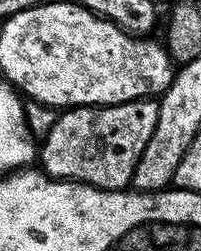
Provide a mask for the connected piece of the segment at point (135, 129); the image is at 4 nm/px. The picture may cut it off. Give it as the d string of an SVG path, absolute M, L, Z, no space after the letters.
M158 99L130 100L124 104L104 104L102 106L76 106L60 111L47 135L42 137L37 160L42 171L55 180L76 180L91 184L94 188L123 190L133 178L133 170L157 126Z

